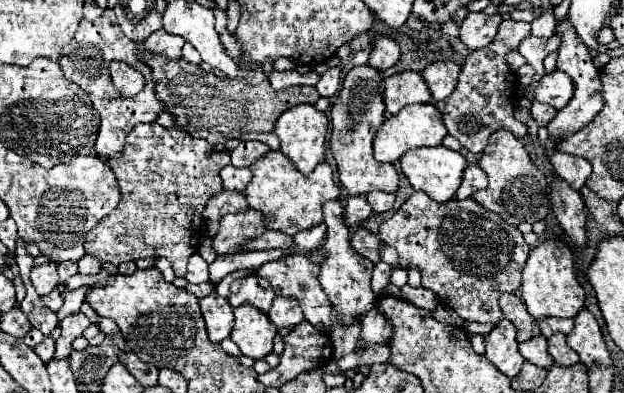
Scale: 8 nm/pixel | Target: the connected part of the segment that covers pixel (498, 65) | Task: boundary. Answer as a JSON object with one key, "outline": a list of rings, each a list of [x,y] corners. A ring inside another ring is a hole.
{"outline":[[[503,21],[499,25],[499,33],[487,47],[475,49],[467,55],[455,91],[447,99],[435,103],[437,109],[443,113],[443,123],[449,135],[459,139],[459,143],[471,153],[481,153],[487,147],[487,139],[493,131],[509,129],[519,139],[523,139],[527,133],[527,127],[513,117],[513,109],[519,101],[519,81],[515,71],[507,63],[507,55],[515,51],[519,43],[529,35],[531,35],[529,23]]]}

